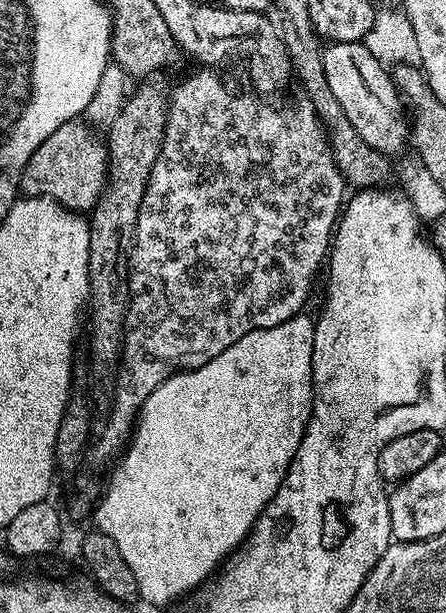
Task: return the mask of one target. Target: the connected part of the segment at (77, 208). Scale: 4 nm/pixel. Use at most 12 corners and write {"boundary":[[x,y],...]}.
{"boundary":[[83,121],[37,145],[20,192],[90,212],[109,174]]}

